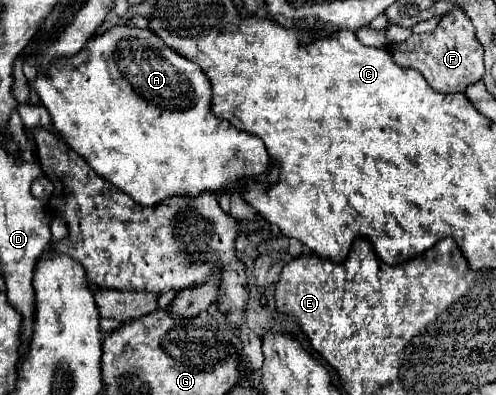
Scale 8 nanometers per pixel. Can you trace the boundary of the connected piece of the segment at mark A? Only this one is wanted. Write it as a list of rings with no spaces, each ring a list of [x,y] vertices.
[[[115,25],[113,29],[105,31],[103,35],[93,37],[75,57],[71,57],[67,61],[59,59],[59,61],[51,63],[49,77],[37,75],[37,79],[33,81],[33,87],[39,93],[41,103],[47,107],[51,121],[53,121],[53,127],[65,137],[65,143],[73,151],[77,151],[97,175],[101,175],[109,183],[117,185],[121,191],[125,191],[141,207],[155,207],[157,203],[163,203],[169,197],[197,197],[203,191],[213,193],[213,195],[225,193],[229,189],[239,191],[243,187],[245,179],[257,179],[259,175],[263,175],[271,167],[269,153],[267,153],[267,149],[259,137],[245,133],[245,131],[239,131],[229,121],[213,115],[213,111],[211,111],[211,83],[209,83],[207,75],[197,67],[197,63],[185,59],[183,55],[179,55],[177,51],[167,47],[155,33],[151,33],[147,29],[129,27],[129,25]]]

